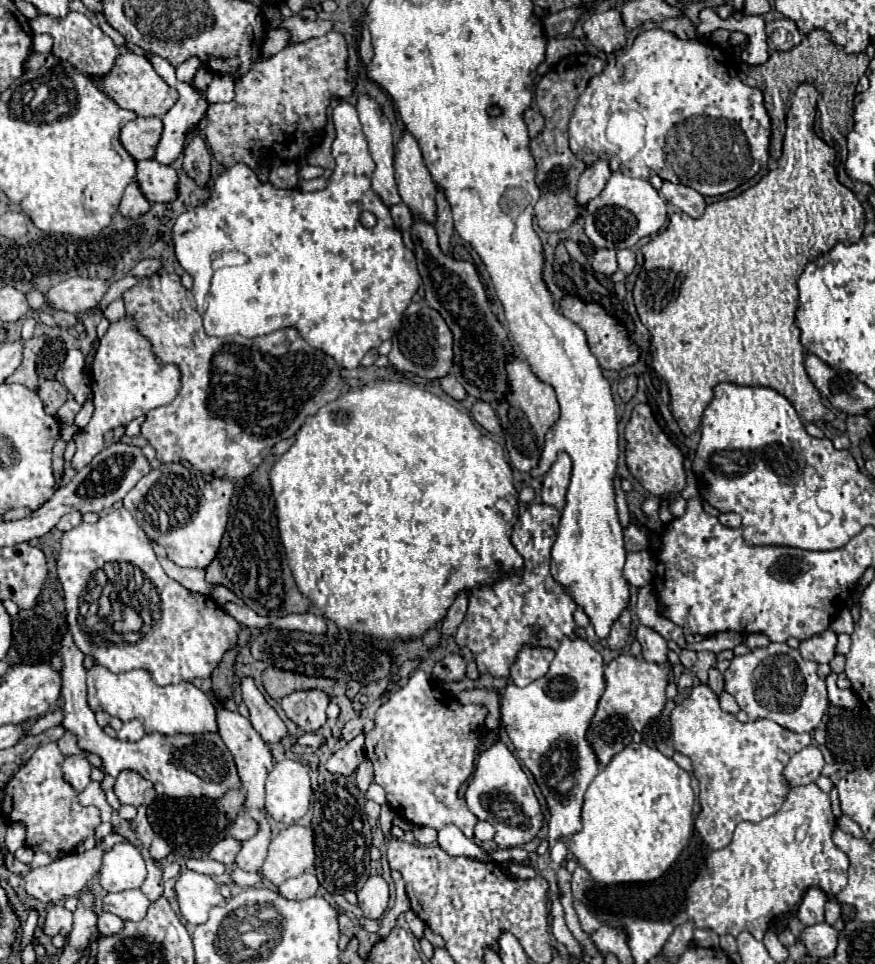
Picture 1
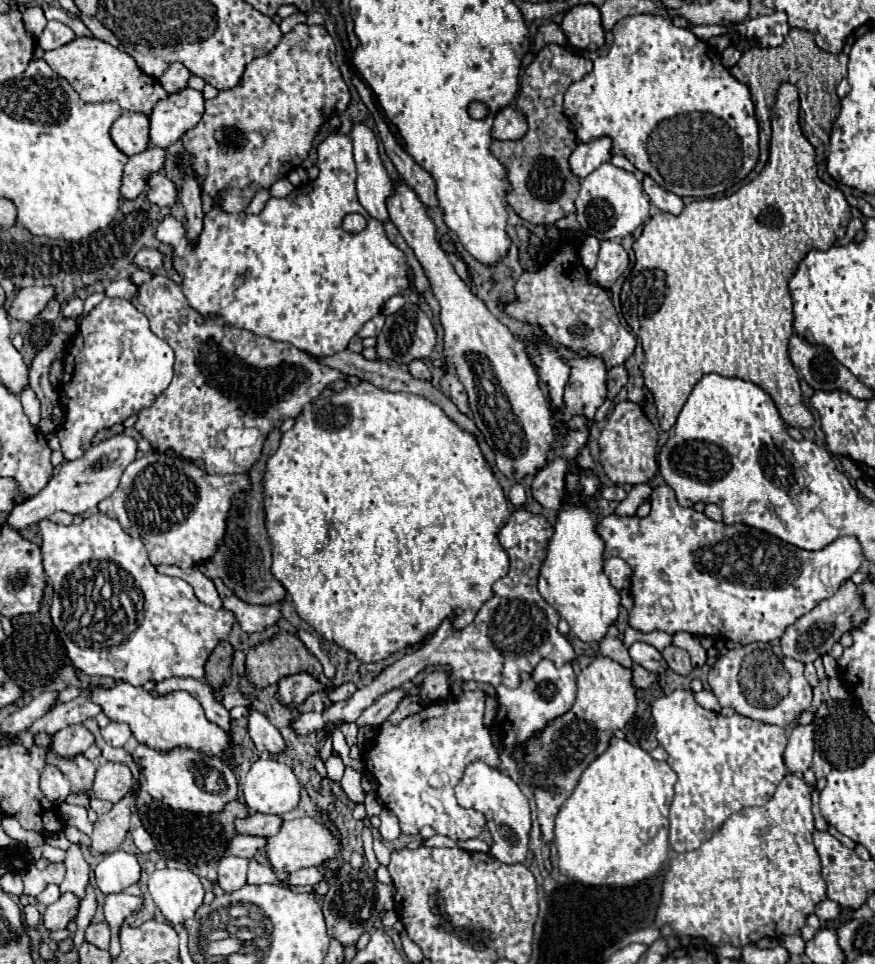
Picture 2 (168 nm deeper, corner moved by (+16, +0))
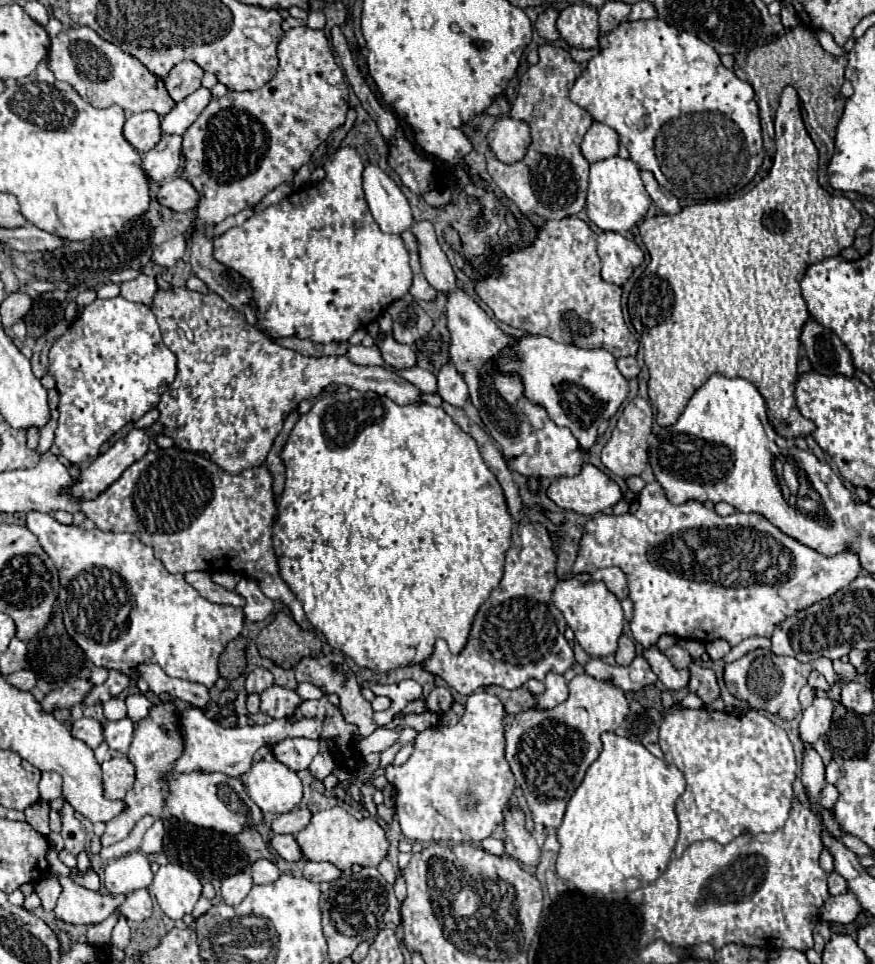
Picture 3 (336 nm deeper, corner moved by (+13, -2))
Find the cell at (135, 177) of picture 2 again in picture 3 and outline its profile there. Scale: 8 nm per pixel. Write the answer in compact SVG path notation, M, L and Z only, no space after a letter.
M161 136L159 144L143 154L143 170L149 180L163 182L179 168L181 136Z

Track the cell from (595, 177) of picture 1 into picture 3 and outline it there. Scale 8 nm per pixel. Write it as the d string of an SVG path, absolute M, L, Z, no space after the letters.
M593 122L593 126L587 130L583 142L581 142L583 158L593 164L611 156L617 156L619 152L619 136L613 128L603 126L599 122Z

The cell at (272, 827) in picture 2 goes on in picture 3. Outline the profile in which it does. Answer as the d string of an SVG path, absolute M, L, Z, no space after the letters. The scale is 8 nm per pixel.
M295 808L291 812L275 816L275 820L271 822L271 830L275 834L295 836L299 830L303 830L303 826L307 826L309 820L311 820L311 812L307 808Z

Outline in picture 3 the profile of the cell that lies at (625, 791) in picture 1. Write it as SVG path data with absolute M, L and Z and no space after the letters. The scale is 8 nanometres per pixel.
M605 732L601 740L603 750L589 766L581 786L571 796L565 818L557 830L557 840L561 844L557 874L559 878L573 882L585 894L607 896L613 892L633 892L643 888L659 878L659 874L667 868L679 830L675 804L685 792L685 778L677 766L655 758L639 742L631 742L613 732Z

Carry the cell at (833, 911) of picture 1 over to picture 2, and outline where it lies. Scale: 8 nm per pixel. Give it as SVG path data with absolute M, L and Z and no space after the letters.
M824 900L816 906L816 912L814 912L820 920L834 920L838 918L840 914L840 904L836 904L834 900Z

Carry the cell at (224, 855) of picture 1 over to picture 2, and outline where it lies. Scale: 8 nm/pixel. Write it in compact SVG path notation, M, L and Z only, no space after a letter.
M238 834L230 840L228 846L228 854L232 856L242 856L242 858L252 858L258 850L264 850L266 846L266 838L260 836L248 836L248 834Z

